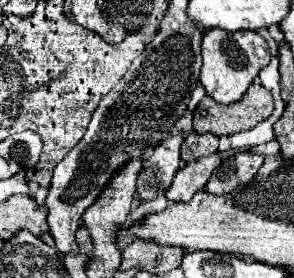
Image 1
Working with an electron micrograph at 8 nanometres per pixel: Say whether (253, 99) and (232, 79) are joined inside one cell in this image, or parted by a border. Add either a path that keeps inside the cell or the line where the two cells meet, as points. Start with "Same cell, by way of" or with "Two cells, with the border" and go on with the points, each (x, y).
Two cells, with the border (207, 95), (212, 97), (212, 100), (215, 100), (217, 103), (230, 105), (240, 101), (248, 91), (248, 88), (257, 81)

